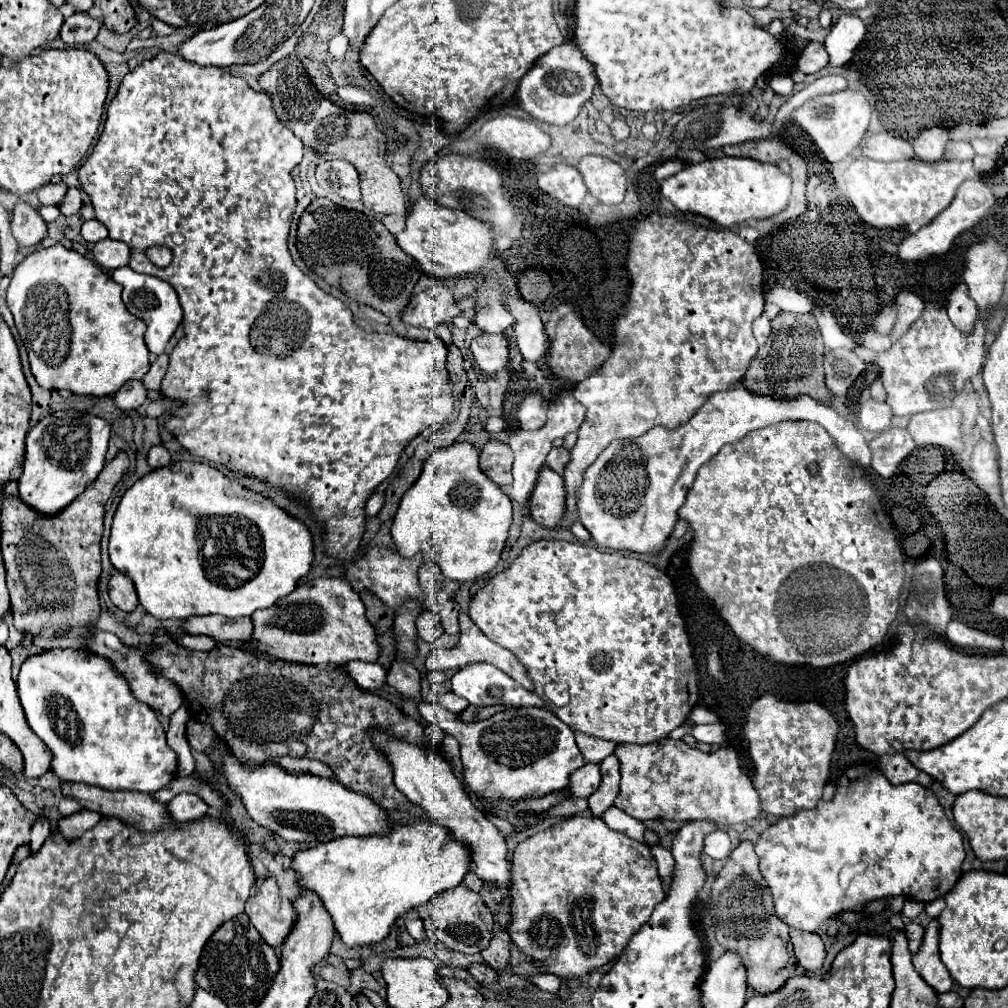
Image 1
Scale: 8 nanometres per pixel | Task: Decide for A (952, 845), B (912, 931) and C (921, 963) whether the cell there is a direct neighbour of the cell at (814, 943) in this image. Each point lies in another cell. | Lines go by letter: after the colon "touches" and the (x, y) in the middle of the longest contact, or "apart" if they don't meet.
A: touches (804, 930)
B: apart
C: apart

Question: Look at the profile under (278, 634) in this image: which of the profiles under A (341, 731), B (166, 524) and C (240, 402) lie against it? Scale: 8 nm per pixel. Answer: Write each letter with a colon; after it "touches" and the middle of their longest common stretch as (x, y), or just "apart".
A: touches (305, 663)
B: touches (277, 601)
C: touches (350, 584)

